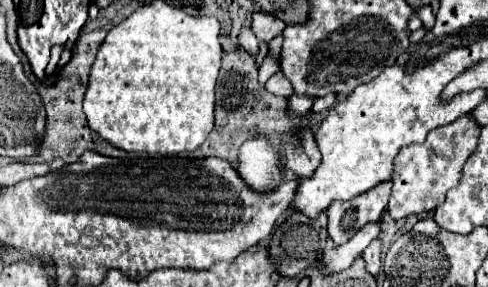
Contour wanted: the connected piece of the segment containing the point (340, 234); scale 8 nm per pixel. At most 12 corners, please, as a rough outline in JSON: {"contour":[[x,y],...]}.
{"contour":[[392,183],[328,207],[328,235],[336,247],[388,205]]}

